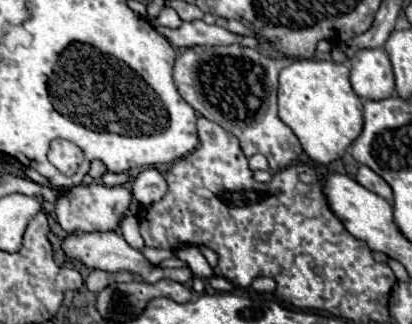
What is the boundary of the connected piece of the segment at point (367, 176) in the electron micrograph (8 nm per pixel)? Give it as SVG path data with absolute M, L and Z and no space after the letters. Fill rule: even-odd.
M360 166L360 168L358 168L356 180L358 180L364 188L368 188L368 190L376 192L378 196L386 198L388 202L392 202L392 188L390 188L376 172L372 172L368 166Z

